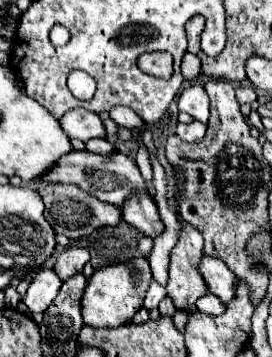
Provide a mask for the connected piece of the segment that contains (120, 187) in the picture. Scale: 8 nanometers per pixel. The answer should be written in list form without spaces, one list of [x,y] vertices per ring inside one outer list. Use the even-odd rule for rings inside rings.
[[[72,150],[68,154],[60,156],[56,160],[56,166],[52,166],[52,170],[48,170],[48,174],[42,174],[40,178],[50,184],[76,184],[84,192],[92,194],[94,198],[108,202],[108,204],[116,204],[116,206],[122,206],[130,194],[146,190],[144,178],[142,178],[136,162],[120,152],[104,158],[104,156],[96,156],[92,152],[86,152],[86,150],[82,150],[82,152]]]

